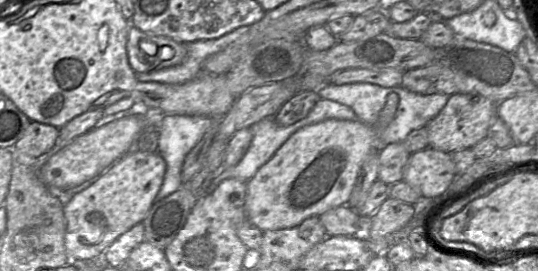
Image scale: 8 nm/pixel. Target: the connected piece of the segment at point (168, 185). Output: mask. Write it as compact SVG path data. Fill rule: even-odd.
M165 114L159 127L158 153L166 163L162 186L155 197L161 200L184 186L181 171L186 155L210 128L211 117Z

